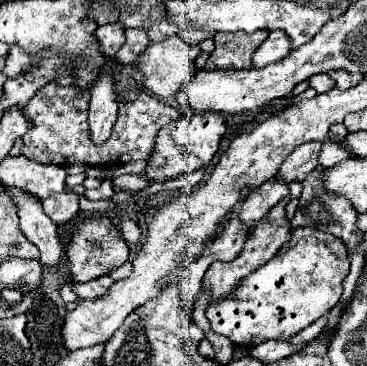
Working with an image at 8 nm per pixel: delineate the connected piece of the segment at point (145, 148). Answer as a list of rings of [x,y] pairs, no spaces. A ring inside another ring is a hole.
[[[55,81],[47,83],[23,109],[25,117],[31,117],[33,127],[23,135],[23,151],[21,155],[33,159],[35,163],[53,163],[61,167],[69,165],[89,165],[89,167],[117,167],[131,161],[147,159],[155,149],[155,139],[161,127],[181,117],[179,109],[155,99],[147,91],[139,89],[137,99],[123,103],[123,115],[119,115],[115,129],[107,143],[97,145],[91,143],[87,109],[89,109],[89,91],[81,91],[79,87],[63,87]]]

